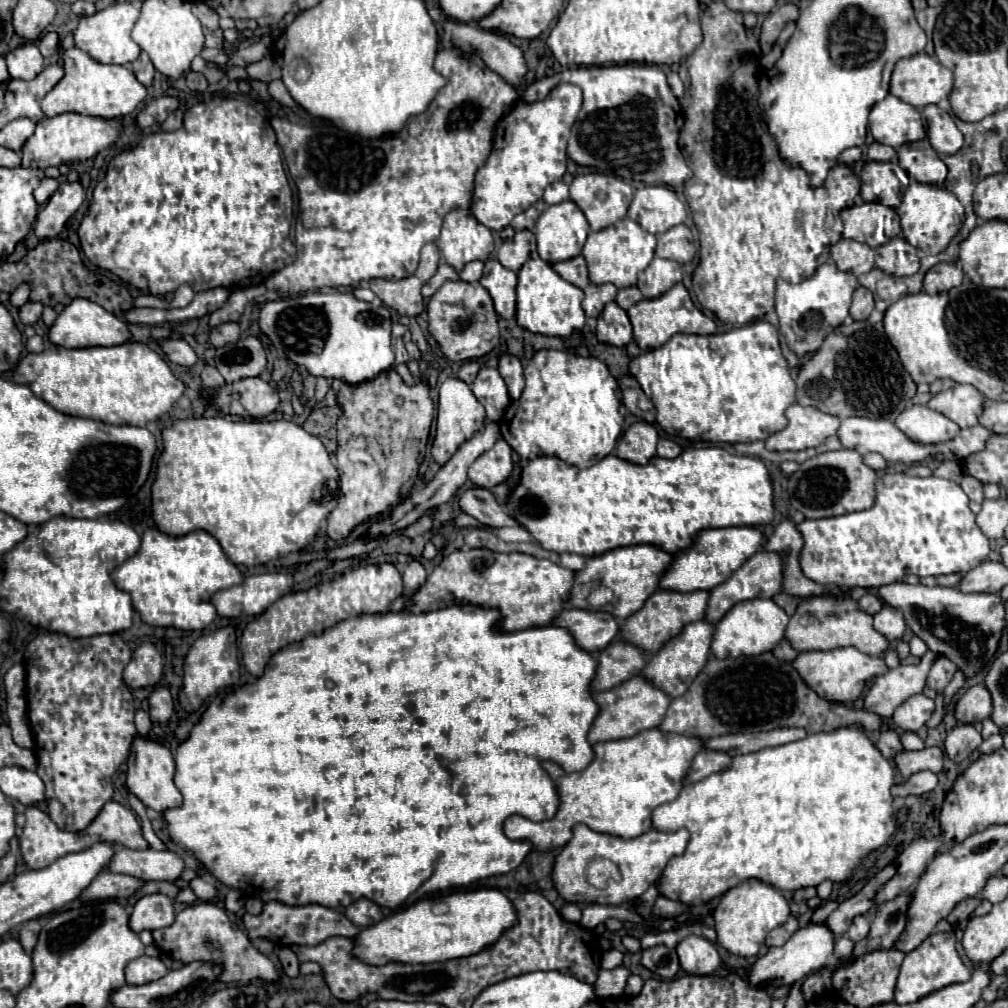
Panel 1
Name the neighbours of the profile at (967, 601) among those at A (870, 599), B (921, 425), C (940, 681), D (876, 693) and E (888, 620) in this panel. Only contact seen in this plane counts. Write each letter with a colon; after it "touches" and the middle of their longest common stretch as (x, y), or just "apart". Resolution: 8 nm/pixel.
A: touches (879, 597)
B: apart
C: touches (949, 659)
D: touches (933, 652)
E: touches (901, 611)

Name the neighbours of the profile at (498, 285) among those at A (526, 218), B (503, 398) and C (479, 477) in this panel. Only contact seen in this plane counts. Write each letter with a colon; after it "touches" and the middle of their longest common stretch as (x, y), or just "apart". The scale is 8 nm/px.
A: apart
B: apart
C: apart

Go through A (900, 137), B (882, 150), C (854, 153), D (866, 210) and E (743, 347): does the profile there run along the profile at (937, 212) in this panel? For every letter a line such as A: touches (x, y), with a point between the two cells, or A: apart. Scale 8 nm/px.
A: apart
B: apart
C: apart
D: touches (899, 221)
E: apart

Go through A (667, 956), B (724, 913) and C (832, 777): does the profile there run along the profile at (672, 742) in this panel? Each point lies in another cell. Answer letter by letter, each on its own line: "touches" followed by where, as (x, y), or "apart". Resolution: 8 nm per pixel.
A: apart
B: apart
C: touches (664, 803)

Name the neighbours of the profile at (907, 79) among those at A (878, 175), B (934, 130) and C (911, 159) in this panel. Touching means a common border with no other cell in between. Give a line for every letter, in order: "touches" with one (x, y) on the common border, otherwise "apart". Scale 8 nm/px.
A: apart
B: touches (931, 103)
C: apart

